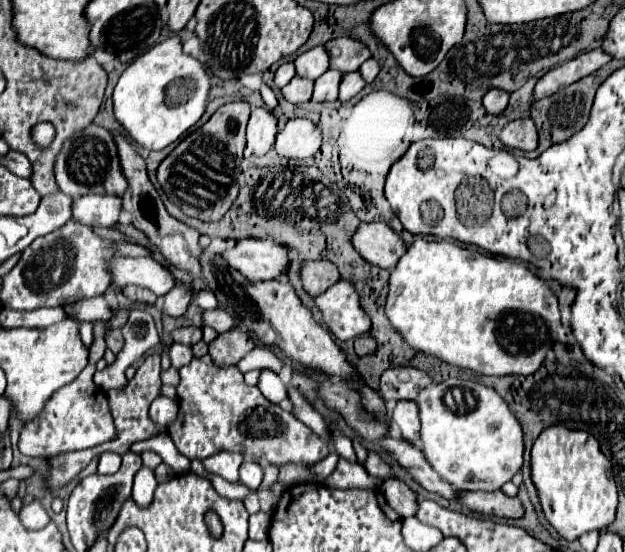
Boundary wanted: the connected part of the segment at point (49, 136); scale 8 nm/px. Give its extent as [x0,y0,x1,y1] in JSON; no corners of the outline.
[32,123,56,147]

